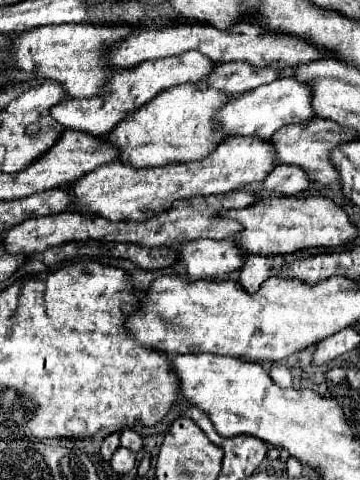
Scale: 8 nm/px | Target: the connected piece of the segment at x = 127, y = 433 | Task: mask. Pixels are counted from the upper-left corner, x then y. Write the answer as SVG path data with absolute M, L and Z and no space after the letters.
M124 428L124 430L120 432L120 446L128 448L128 450L132 450L132 452L138 452L138 450L144 448L144 442L142 442L142 438L140 438L138 432L134 432L134 430L130 430L130 428Z

